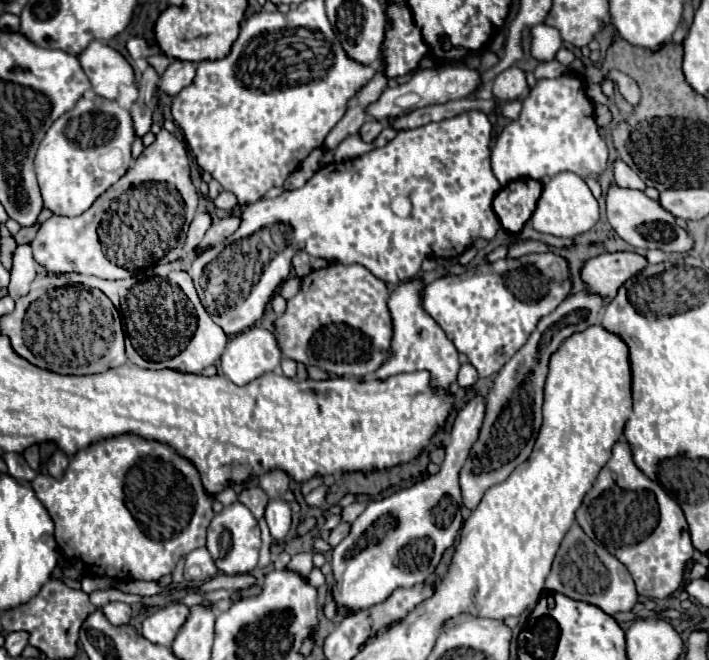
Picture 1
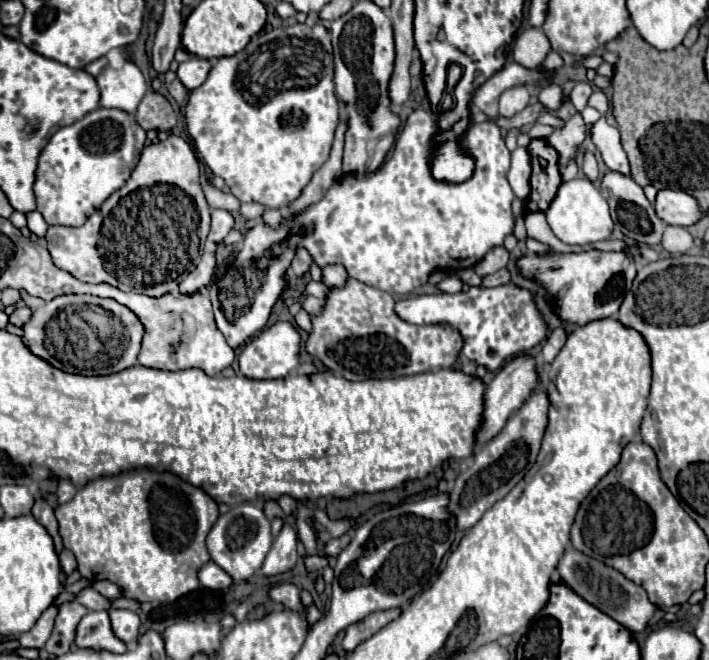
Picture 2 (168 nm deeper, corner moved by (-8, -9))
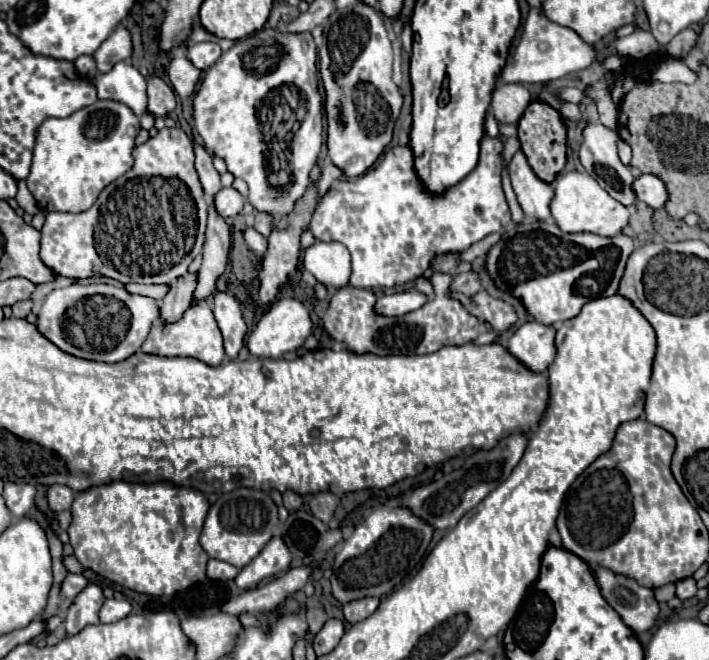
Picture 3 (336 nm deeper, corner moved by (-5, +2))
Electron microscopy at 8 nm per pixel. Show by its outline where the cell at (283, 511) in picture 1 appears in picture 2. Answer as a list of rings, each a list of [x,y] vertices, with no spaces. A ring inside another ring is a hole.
[[[285,525],[279,533],[279,537],[275,539],[269,555],[265,557],[265,563],[261,567],[261,573],[265,577],[271,577],[271,575],[279,575],[279,573],[285,573],[285,571],[291,571],[297,563],[297,535],[295,531]]]

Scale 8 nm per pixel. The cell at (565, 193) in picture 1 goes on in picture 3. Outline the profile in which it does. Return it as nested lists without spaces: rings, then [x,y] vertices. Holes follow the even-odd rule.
[[[562,172],[554,182],[554,198],[550,202],[552,218],[556,220],[562,232],[592,232],[598,236],[614,236],[628,224],[628,208],[620,202],[612,200],[608,192],[604,192],[592,176],[586,172]]]

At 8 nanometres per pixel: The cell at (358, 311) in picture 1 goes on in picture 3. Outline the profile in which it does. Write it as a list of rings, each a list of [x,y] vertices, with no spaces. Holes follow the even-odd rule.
[[[434,272],[436,294],[424,308],[416,310],[414,316],[382,316],[374,312],[376,294],[368,288],[354,288],[350,284],[336,290],[330,298],[328,310],[322,316],[324,330],[330,338],[348,346],[354,354],[376,354],[376,356],[406,356],[406,354],[432,354],[444,346],[464,346],[470,344],[480,334],[480,322],[468,312],[458,300],[446,296],[448,284],[452,284],[454,274]]]

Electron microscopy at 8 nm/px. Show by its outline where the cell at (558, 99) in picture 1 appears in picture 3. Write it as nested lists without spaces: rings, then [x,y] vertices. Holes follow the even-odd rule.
[[[516,152],[508,164],[508,174],[512,180],[512,188],[516,192],[518,204],[522,206],[524,214],[528,218],[536,220],[546,220],[550,218],[550,200],[552,200],[552,190],[548,194],[548,184],[544,184],[530,168],[526,162],[524,152]]]

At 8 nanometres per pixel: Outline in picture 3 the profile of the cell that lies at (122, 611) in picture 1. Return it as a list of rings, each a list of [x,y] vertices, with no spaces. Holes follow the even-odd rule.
[[[112,598],[112,600],[104,602],[104,606],[100,610],[100,622],[102,624],[114,624],[114,622],[126,618],[130,612],[132,612],[132,606],[128,600]]]

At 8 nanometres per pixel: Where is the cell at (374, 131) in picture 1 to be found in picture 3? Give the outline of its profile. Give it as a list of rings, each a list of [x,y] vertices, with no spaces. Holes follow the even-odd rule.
[[[364,2],[334,10],[318,46],[318,56],[326,92],[328,156],[346,176],[360,176],[390,144],[402,108],[402,94],[392,84],[392,42],[382,14]]]

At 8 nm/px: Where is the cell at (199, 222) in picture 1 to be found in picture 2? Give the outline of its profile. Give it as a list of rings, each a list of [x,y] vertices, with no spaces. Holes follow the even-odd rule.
[[[213,209],[211,211],[211,231],[207,237],[207,243],[219,243],[235,225],[235,219],[229,211]]]

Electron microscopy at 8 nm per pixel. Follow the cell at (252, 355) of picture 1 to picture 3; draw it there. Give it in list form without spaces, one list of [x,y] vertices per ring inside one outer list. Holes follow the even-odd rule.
[[[280,298],[258,320],[256,328],[248,336],[246,346],[250,350],[250,356],[254,356],[254,358],[274,358],[276,360],[276,358],[282,358],[286,352],[302,348],[302,344],[310,336],[310,332],[312,332],[312,324],[310,324],[306,306],[302,302],[298,302],[296,298]]]

